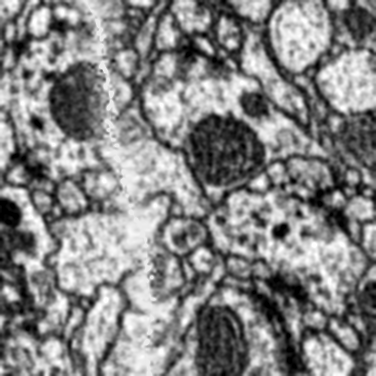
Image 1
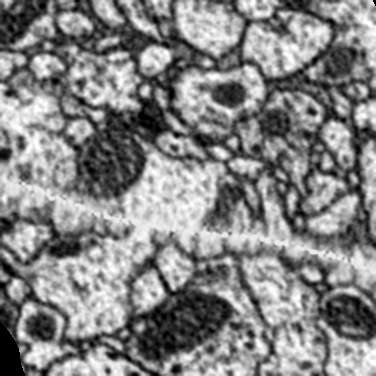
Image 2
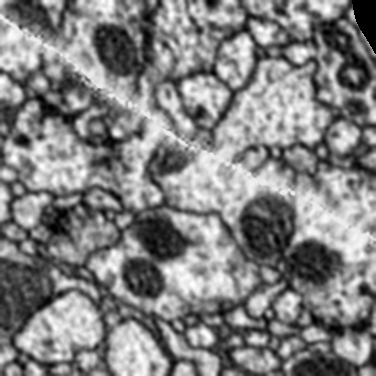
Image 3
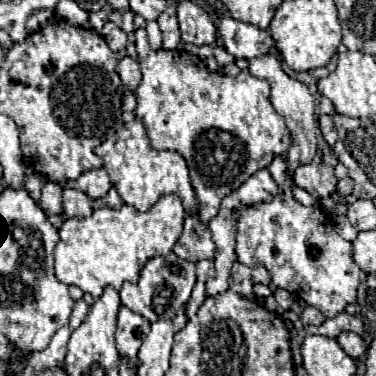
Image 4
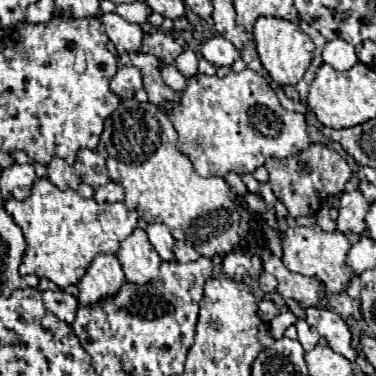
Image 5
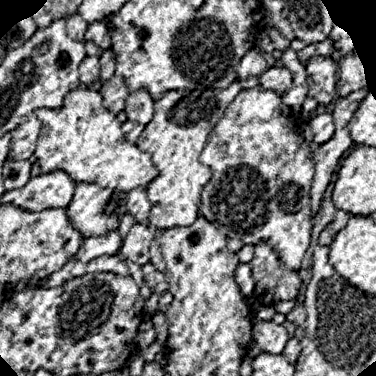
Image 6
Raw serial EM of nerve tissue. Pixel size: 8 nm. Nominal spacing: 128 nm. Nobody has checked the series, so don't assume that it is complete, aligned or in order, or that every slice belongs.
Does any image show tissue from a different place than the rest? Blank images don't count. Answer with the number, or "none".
none

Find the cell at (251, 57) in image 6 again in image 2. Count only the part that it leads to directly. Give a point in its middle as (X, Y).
(50, 66)

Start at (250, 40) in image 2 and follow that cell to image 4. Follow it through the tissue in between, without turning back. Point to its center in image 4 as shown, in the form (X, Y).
(363, 85)

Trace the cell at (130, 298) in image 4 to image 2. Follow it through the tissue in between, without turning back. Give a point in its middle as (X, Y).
(177, 270)

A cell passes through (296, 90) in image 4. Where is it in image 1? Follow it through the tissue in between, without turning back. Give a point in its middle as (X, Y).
(256, 62)

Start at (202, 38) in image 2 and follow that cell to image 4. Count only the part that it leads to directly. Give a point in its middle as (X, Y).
(307, 30)

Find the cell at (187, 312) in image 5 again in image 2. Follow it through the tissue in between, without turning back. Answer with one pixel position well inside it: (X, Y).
(209, 340)

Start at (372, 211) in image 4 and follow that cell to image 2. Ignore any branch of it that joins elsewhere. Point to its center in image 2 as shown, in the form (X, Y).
(339, 140)

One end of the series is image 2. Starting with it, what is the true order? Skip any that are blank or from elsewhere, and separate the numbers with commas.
2, 5, 3, 6, 1, 4

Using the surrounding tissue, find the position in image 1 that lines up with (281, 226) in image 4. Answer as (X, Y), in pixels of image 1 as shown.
(281, 221)

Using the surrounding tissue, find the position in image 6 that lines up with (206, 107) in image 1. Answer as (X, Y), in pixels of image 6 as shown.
(259, 155)

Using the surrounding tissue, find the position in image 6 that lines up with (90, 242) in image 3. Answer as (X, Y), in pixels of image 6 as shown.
(274, 265)

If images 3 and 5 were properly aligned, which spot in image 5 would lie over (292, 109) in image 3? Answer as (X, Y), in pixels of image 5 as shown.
(61, 231)

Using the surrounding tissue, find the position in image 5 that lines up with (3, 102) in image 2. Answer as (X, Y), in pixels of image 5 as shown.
(60, 38)

